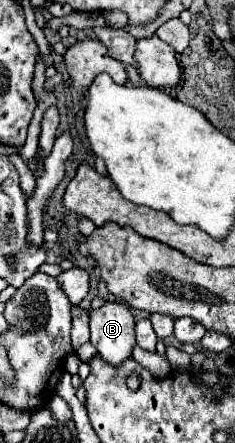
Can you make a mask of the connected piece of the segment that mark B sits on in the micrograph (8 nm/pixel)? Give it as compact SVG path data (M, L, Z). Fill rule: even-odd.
M106 303L98 311L90 311L90 343L98 349L100 357L106 363L112 363L118 367L126 359L132 357L132 351L136 347L136 335L134 335L134 317L128 311L124 303Z

